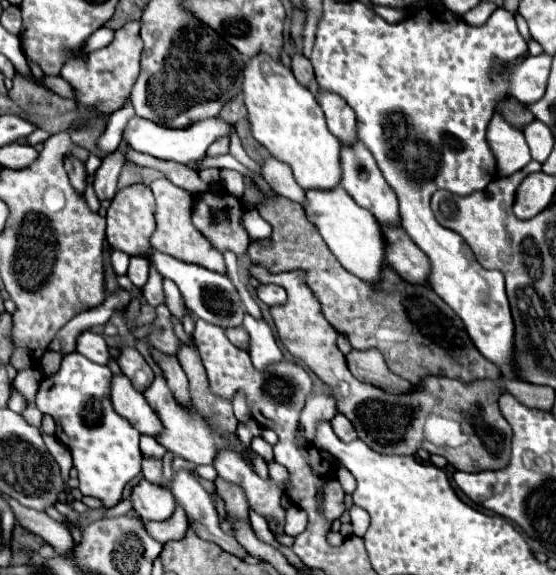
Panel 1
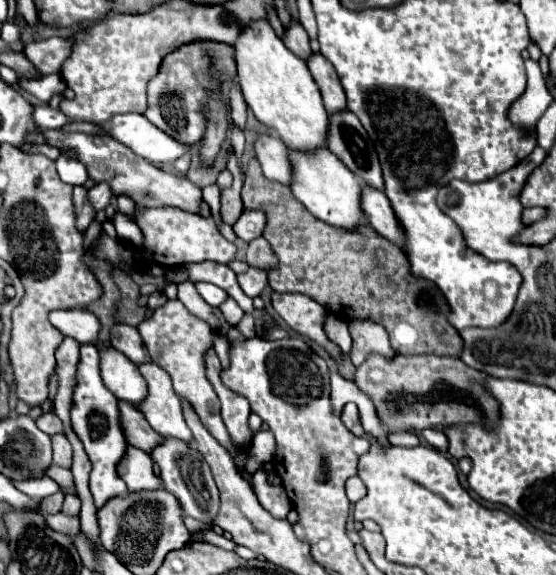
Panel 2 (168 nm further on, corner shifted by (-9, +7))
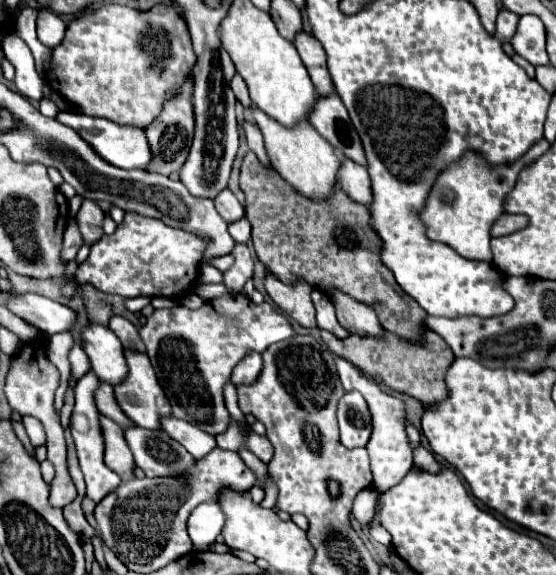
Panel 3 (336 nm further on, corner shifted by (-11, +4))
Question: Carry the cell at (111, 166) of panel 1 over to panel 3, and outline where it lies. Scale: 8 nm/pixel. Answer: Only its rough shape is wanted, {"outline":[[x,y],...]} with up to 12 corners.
{"outline":[[84,200],[76,216],[84,244],[104,236],[104,212]]}

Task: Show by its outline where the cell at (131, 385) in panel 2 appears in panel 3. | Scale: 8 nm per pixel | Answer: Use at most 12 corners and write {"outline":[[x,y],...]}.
{"outline":[[108,326],[80,332],[92,372],[112,386],[126,378],[124,348]]}

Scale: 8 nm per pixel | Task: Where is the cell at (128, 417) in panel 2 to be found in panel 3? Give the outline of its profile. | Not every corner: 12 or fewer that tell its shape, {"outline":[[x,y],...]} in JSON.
{"outline":[[100,382],[96,390],[96,406],[104,416],[122,428],[132,422],[120,412],[114,388]]}

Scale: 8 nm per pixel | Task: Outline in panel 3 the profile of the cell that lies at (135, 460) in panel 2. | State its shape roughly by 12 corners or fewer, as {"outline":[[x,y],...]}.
{"outline":[[100,414],[104,464],[122,480],[134,478],[134,458],[122,428]]}

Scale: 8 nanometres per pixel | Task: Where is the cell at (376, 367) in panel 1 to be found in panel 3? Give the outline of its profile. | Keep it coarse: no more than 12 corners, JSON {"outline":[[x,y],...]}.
{"outline":[[332,290],[338,322],[352,334],[378,336],[384,328],[368,304]]}

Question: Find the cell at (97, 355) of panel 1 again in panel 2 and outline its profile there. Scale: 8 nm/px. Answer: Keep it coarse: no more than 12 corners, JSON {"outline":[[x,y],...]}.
{"outline":[[86,309],[52,311],[50,323],[82,345],[98,341],[100,321]]}

